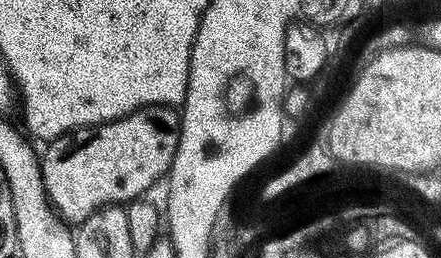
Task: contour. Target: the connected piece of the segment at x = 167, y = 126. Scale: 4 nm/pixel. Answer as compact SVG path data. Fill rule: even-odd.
M143 107L128 119L115 119L109 124L79 128L50 140L40 156L42 177L47 199L59 217L69 225L80 225L91 214L105 206L123 205L144 196L158 178L170 170L179 144L179 117L167 107Z

